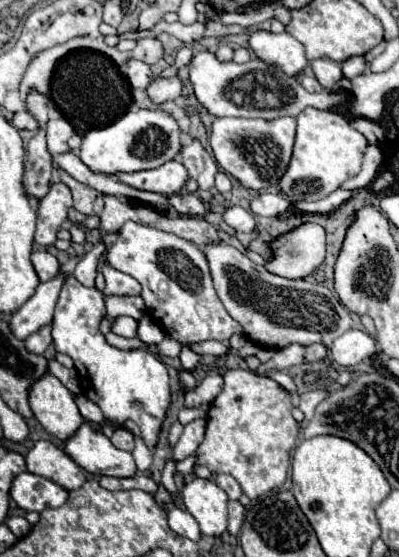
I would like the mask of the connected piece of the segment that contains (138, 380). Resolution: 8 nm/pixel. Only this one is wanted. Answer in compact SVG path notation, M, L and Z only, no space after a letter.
M69 277L59 293L59 301L53 317L53 343L57 353L65 353L73 359L81 391L91 399L105 415L101 425L103 435L111 437L115 423L123 425L127 419L141 427L143 441L149 449L155 449L161 433L161 425L171 405L171 389L167 367L158 356L146 349L121 350L107 345L99 333L99 323L105 315L105 301L101 291L81 285L75 277Z

